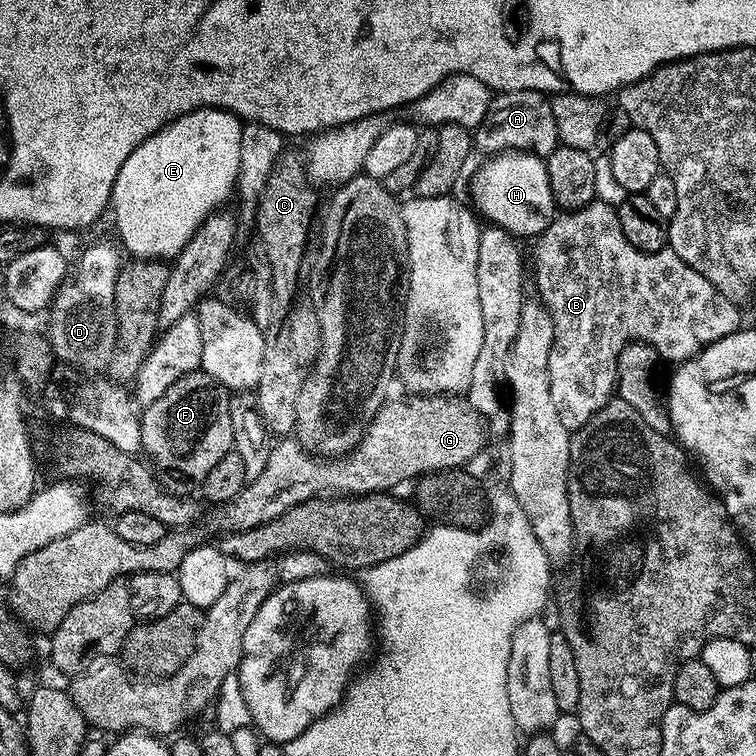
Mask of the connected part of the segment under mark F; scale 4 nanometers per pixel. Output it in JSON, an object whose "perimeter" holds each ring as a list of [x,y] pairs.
{"perimeter":[[[197,370],[178,378],[158,402],[143,409],[140,446],[147,463],[156,473],[156,481],[167,492],[175,496],[195,493],[206,474],[210,474],[210,469],[227,452],[233,451],[229,399],[229,389],[223,388],[204,371]]]}

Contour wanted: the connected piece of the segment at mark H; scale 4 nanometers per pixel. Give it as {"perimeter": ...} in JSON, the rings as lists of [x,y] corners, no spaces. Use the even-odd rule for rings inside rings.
{"perimeter":[[[527,150],[498,152],[485,160],[488,161],[477,170],[472,180],[471,203],[475,211],[481,217],[484,215],[489,225],[506,230],[512,236],[539,238],[558,215],[556,203],[550,194],[547,163],[535,152]]]}

